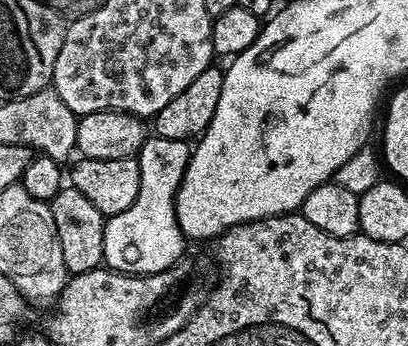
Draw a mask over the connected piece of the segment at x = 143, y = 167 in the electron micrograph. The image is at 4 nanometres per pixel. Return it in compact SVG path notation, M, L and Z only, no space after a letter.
M151 134L144 140L142 149L136 158L139 161L140 189L134 205L122 213L109 216L105 220L103 231L103 255L105 266L109 270L120 271L128 275L153 275L164 272L185 256L184 247L188 245L181 226L178 225L175 197L184 180L189 165L191 144L187 140L162 137Z

